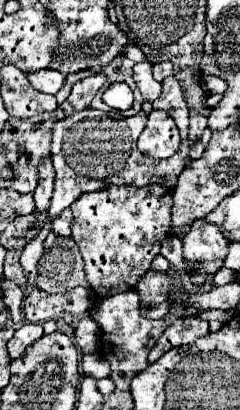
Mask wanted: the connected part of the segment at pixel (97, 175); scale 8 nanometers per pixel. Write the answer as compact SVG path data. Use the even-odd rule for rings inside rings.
M174 76L167 77L160 97L153 102L153 109L169 112L180 131L180 149L168 159L156 161L144 157L136 147L136 137L130 137L130 125L122 125L120 115L84 109L52 125L52 161L56 169L56 185L50 201L50 219L58 217L62 209L70 207L80 195L90 191L100 191L106 185L134 185L144 187L150 183L172 187L174 179L186 167L188 157L188 107L182 95L182 89ZM168 91L168 93L166 93Z

